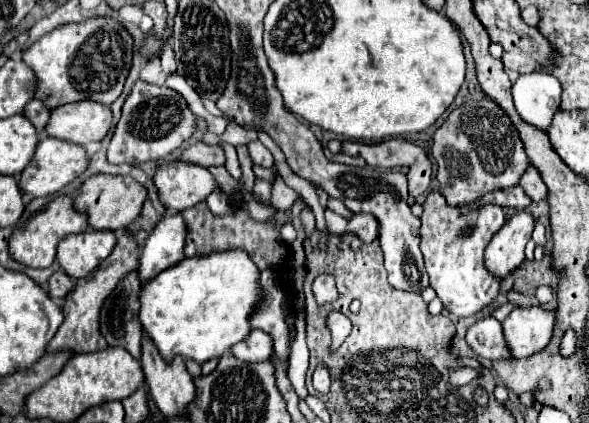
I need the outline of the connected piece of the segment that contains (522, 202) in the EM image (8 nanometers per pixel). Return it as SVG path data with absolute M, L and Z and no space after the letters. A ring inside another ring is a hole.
M512 186L508 190L488 192L480 202L466 204L466 206L462 206L462 210L474 210L480 204L498 204L498 206L512 206L516 210L524 210L532 204L532 200L530 200L530 196L526 196L526 192L520 186Z

